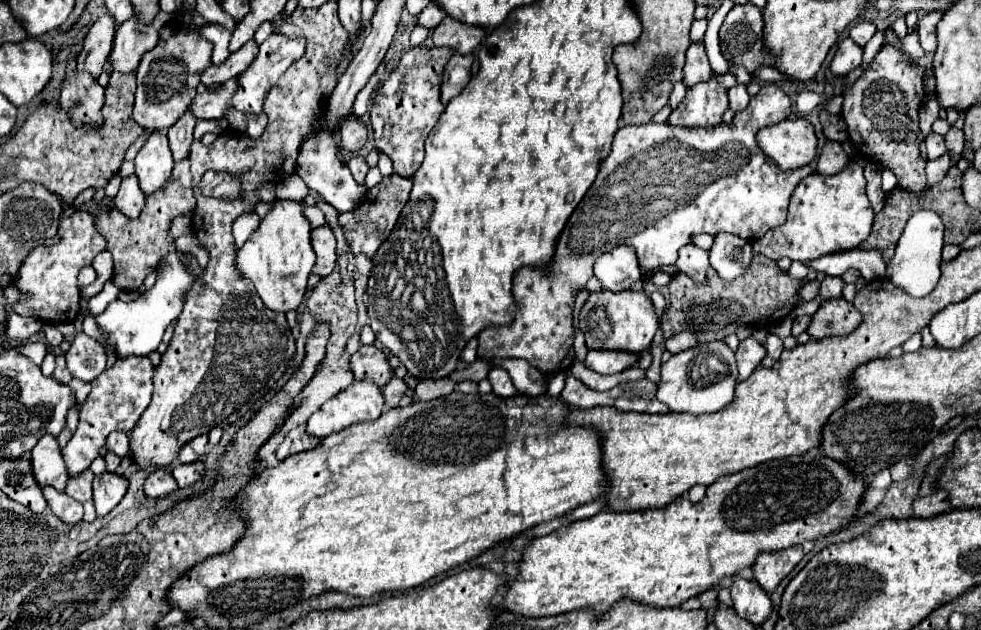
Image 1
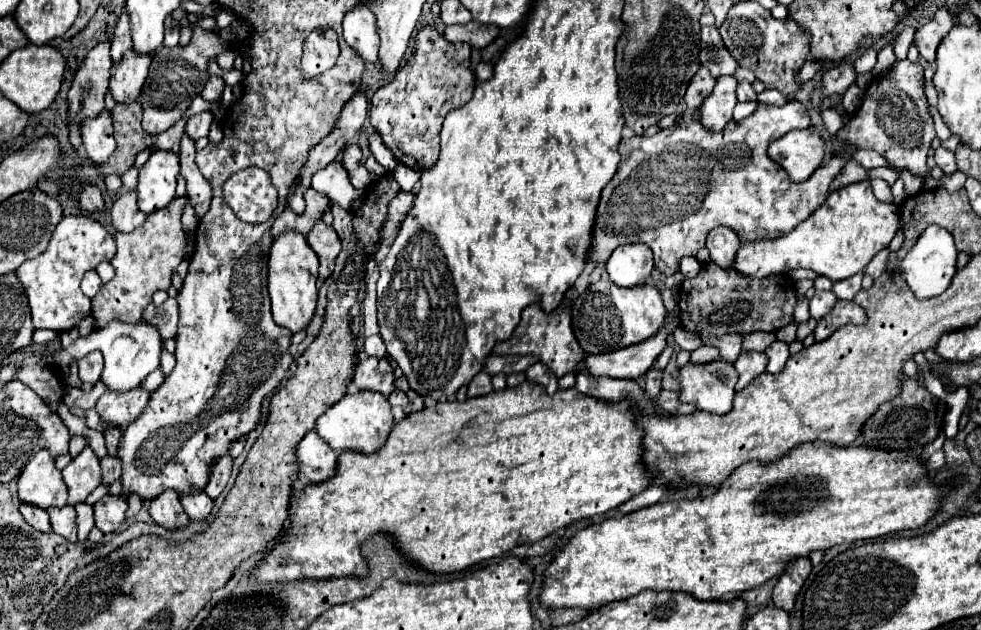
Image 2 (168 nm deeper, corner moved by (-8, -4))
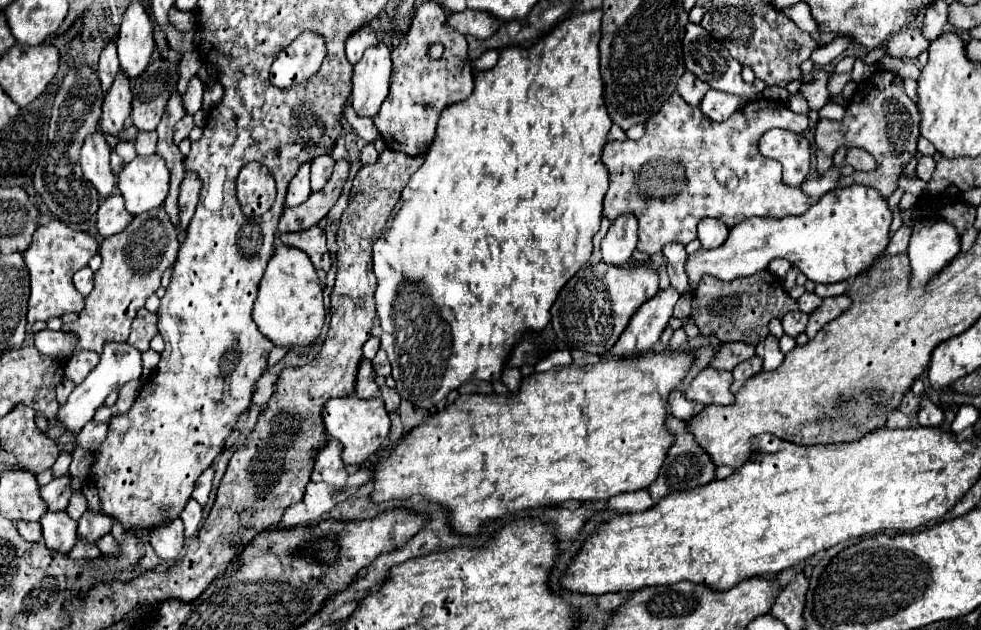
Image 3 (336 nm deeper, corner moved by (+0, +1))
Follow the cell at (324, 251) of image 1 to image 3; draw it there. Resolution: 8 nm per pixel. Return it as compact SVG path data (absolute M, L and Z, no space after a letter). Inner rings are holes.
M317 225L311 229L305 229L305 231L297 231L297 233L281 233L279 241L287 247L305 251L309 255L311 263L315 265L315 269L323 269L323 271L331 269L331 255L327 251L325 233Z

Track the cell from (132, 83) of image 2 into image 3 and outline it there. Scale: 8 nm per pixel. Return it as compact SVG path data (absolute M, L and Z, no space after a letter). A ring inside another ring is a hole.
M119 73L105 95L103 101L103 115L99 123L99 131L105 135L117 137L125 125L125 119L131 115L131 85L129 79Z

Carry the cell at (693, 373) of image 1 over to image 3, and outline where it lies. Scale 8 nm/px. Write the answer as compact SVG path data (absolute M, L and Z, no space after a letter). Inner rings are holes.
M709 367L693 379L693 383L685 391L685 397L703 405L733 405L735 397L729 391L731 383L733 375L729 371L717 371Z

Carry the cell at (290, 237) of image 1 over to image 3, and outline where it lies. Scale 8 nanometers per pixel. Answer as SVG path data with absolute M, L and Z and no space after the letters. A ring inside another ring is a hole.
M285 245L275 249L275 255L271 257L259 283L253 321L275 347L285 347L287 351L305 355L317 343L325 321L323 287L317 279L315 267L311 265L309 257L305 257L305 253Z

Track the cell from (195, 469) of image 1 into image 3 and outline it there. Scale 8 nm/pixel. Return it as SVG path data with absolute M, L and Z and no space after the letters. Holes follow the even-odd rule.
M191 499L189 503L187 503L187 507L185 507L185 511L181 513L181 521L185 523L185 537L191 537L195 531L197 531L197 527L199 527L199 521L201 521L201 507L199 507L199 503L195 501L195 499Z

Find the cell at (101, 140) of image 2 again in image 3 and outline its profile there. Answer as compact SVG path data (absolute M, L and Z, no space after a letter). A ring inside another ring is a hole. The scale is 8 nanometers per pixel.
M99 133L89 135L81 147L79 165L83 169L83 175L99 191L101 197L109 197L115 187L115 175L109 167L109 155L111 147Z

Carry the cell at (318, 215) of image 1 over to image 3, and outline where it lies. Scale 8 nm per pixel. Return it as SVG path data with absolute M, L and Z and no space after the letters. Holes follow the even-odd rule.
M305 163L305 165L301 165L301 169L297 171L297 175L289 183L285 205L287 207L297 207L297 205L305 203L309 195L311 195L311 187L309 187L309 163Z

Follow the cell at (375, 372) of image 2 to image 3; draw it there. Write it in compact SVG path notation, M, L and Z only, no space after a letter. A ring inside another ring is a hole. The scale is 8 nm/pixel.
M363 359L361 365L359 365L359 375L357 375L355 395L357 395L359 399L379 397L379 387L377 387L377 383L375 383L375 371L373 371L369 359Z

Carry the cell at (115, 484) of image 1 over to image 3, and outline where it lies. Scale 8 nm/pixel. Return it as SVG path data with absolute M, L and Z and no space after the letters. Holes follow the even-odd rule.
M83 513L83 517L79 519L79 527L77 527L77 537L85 539L89 543L97 543L103 535L111 533L113 521L109 515L103 513Z

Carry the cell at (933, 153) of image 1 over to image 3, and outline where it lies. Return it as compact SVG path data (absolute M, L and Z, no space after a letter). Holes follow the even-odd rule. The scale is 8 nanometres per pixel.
M921 157L917 163L917 177L927 183L933 175L933 169L935 169L935 161L931 157Z

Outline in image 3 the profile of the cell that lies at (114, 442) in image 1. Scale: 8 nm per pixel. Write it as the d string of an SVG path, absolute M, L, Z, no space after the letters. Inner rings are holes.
M89 421L81 433L77 433L75 437L75 445L81 445L81 449L89 449L89 451L95 451L101 441L105 439L107 435L107 425L105 423L97 423L97 421Z

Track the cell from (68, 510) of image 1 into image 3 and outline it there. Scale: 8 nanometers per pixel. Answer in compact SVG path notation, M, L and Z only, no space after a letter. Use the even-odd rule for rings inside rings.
M47 511L39 523L43 529L43 541L49 549L67 555L75 547L77 521L73 521L65 511L61 511L61 513Z

